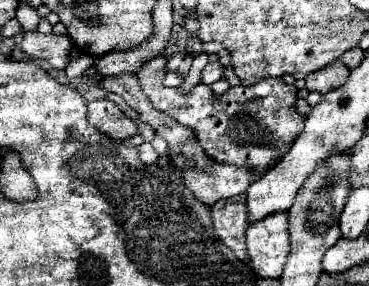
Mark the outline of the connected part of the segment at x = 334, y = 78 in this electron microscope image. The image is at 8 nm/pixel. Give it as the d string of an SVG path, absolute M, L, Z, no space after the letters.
M337 60L337 64L331 64L329 68L323 68L321 72L309 74L305 78L305 84L307 84L309 92L325 94L325 92L331 92L331 90L343 86L347 76L349 76L349 68L341 60Z

